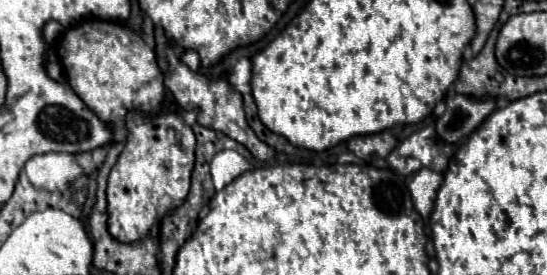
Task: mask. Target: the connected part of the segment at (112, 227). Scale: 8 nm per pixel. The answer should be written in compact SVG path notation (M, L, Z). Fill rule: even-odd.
M131 111L127 115L129 137L107 183L107 231L121 243L137 243L145 239L155 223L159 225L189 195L191 171L195 163L195 135L191 127L173 111L159 117L141 117Z

